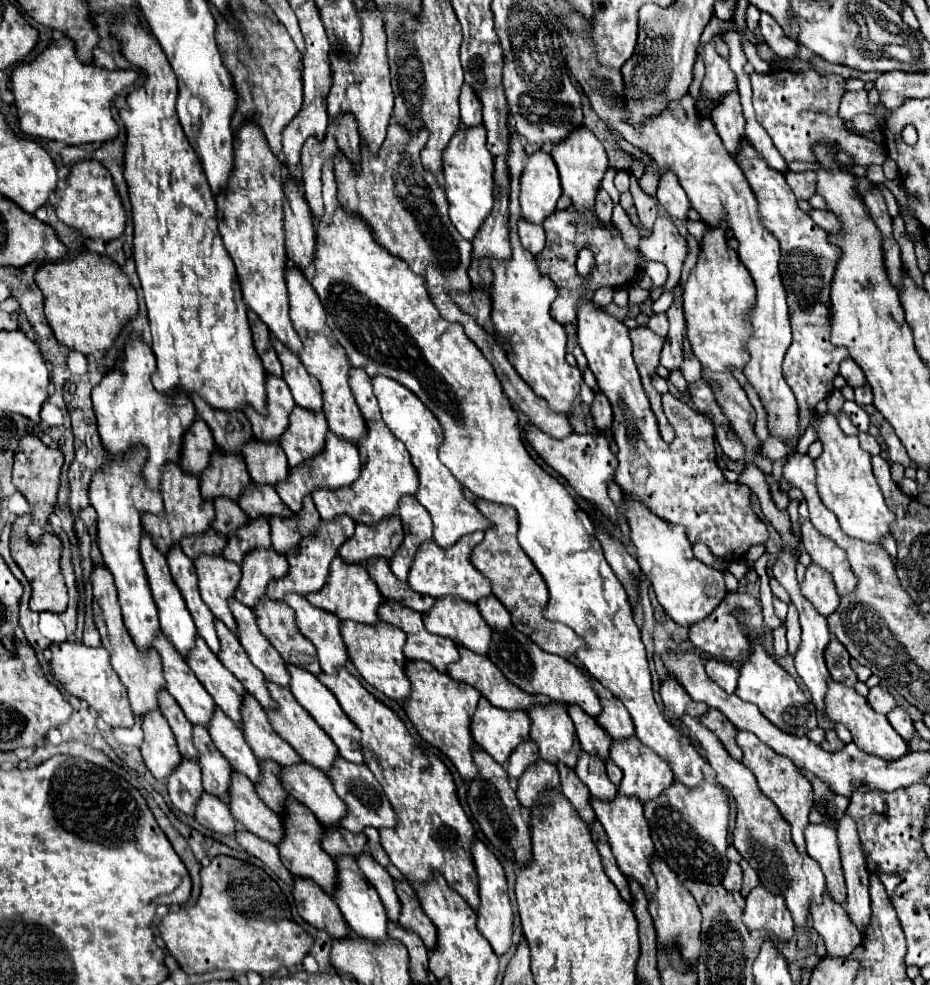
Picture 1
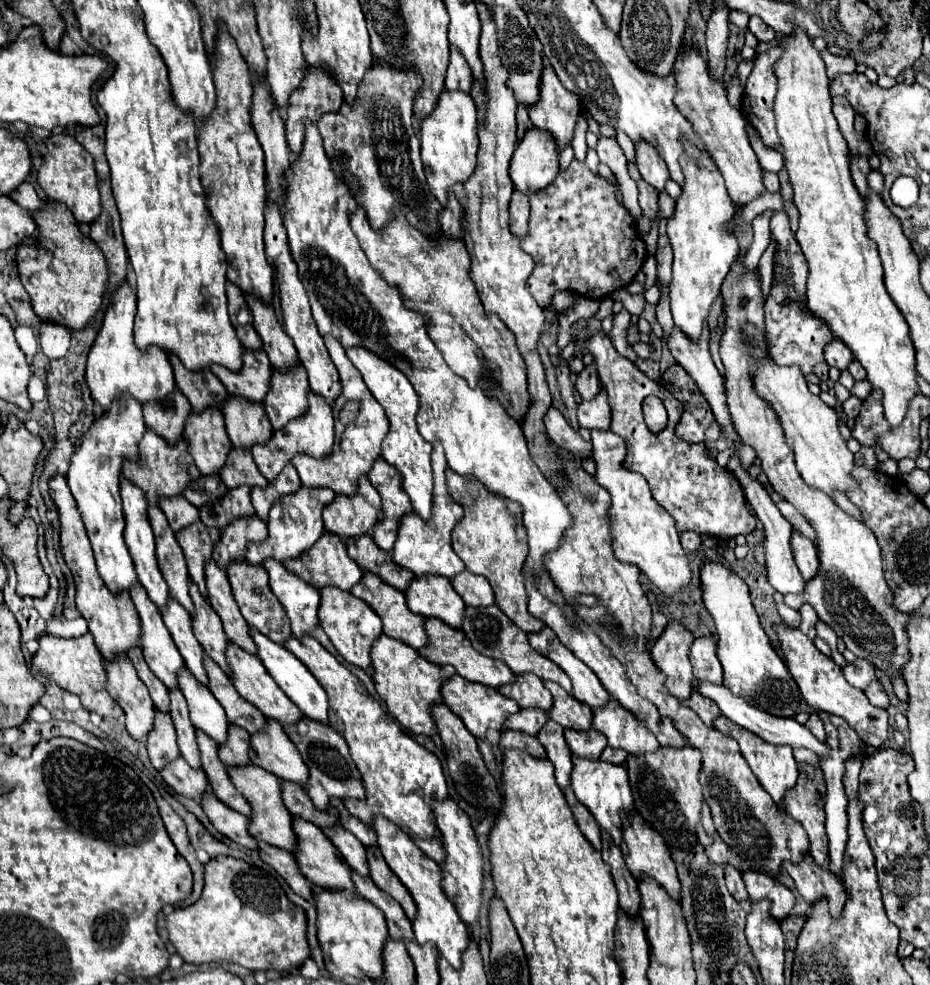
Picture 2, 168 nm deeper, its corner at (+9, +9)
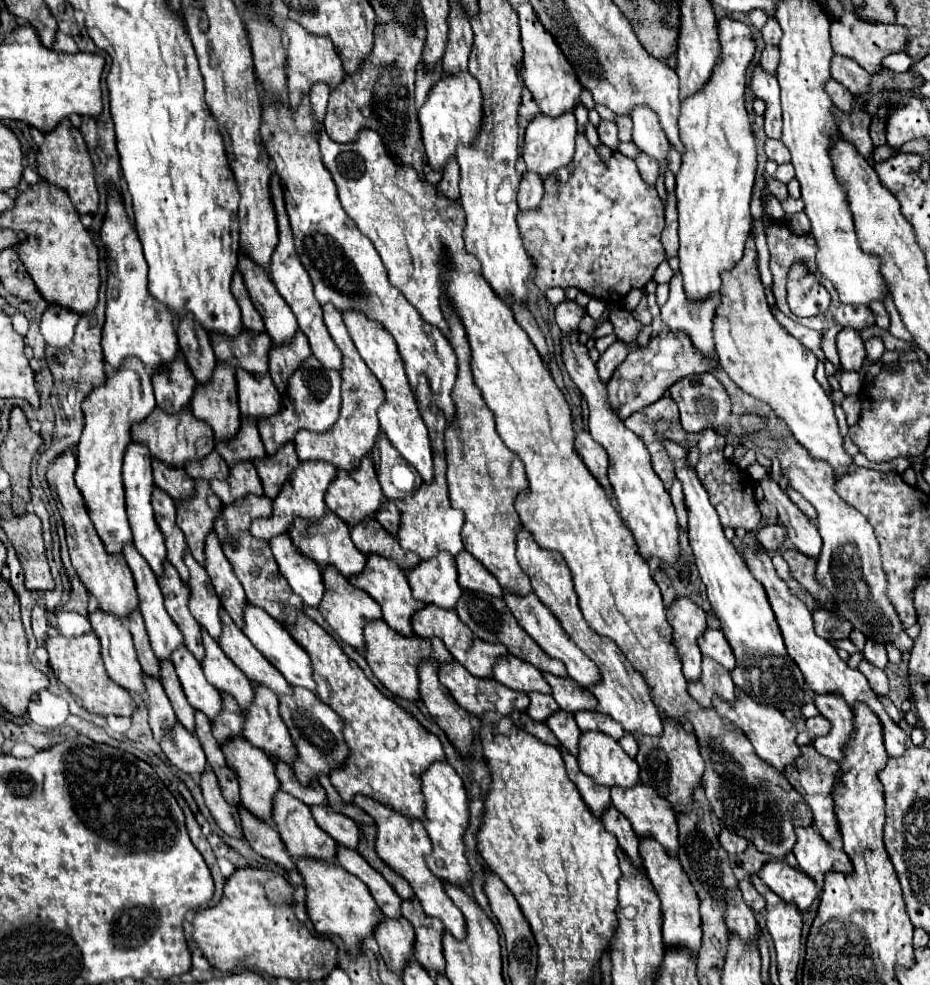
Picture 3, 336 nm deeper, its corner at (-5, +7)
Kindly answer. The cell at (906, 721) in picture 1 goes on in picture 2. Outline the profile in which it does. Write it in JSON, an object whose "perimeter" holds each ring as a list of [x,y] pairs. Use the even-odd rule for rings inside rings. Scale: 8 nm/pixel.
{"perimeter":[[[873,680],[873,684],[869,684],[869,688],[865,688],[863,692],[865,692],[865,696],[869,698],[871,704],[875,704],[879,708],[889,708],[889,696],[883,690],[883,686],[881,686],[879,680]]]}

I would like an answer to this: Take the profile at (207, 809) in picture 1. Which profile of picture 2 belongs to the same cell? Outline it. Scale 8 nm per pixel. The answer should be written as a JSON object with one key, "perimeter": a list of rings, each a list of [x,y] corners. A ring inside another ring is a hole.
{"perimeter":[[[183,756],[173,760],[173,764],[165,764],[165,768],[161,768],[161,776],[175,792],[193,800],[201,800],[201,794],[207,790],[205,772],[201,768],[189,768]]]}

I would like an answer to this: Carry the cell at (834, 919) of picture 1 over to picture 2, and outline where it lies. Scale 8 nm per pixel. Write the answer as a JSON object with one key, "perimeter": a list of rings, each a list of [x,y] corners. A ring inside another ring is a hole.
{"perimeter":[[[805,856],[805,860],[801,860],[797,864],[785,862],[785,870],[795,880],[799,894],[809,904],[813,904],[819,898],[827,898],[831,914],[833,916],[841,914],[843,904],[847,900],[847,894],[845,894],[843,882],[837,880],[837,876],[833,876],[829,870],[815,864],[815,860],[809,856]]]}

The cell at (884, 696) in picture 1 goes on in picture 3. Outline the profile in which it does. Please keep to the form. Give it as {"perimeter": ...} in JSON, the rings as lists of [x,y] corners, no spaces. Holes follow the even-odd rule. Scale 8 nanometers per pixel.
{"perimeter":[[[867,640],[865,644],[865,650],[863,650],[863,656],[869,664],[877,666],[877,668],[885,668],[887,666],[887,652],[885,652],[885,646],[875,646],[875,642]]]}

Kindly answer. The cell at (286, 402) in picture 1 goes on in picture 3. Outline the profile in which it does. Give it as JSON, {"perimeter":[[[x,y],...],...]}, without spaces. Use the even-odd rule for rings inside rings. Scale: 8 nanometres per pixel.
{"perimeter":[[[243,330],[237,342],[229,338],[211,338],[211,344],[217,360],[223,364],[243,368],[255,376],[269,372],[269,350],[273,346],[269,334],[251,334]]]}

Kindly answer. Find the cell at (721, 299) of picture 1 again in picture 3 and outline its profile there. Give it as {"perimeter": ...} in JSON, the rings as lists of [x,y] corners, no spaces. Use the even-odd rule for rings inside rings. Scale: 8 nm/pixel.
{"perimeter":[[[729,18],[719,20],[719,42],[723,50],[721,66],[715,68],[707,88],[681,102],[679,116],[679,134],[685,144],[675,190],[681,238],[679,262],[683,288],[691,304],[701,304],[721,290],[721,274],[733,270],[743,258],[753,222],[751,190],[755,184],[757,152],[743,96],[745,70],[753,60],[755,42],[747,24]]]}

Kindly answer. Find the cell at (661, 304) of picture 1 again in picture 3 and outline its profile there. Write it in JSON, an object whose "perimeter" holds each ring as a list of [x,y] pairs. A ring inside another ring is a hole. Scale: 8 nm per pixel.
{"perimeter":[[[673,276],[669,284],[671,284],[671,292],[669,292],[669,300],[661,306],[661,320],[669,326],[669,330],[685,332],[701,354],[705,356],[715,354],[713,320],[721,304],[721,296],[715,294],[715,298],[707,298],[707,304],[699,306],[699,310],[691,310],[683,294],[681,276]]]}

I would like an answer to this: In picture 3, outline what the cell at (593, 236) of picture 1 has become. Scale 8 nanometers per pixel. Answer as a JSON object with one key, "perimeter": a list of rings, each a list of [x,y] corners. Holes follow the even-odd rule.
{"perimeter":[[[585,134],[577,136],[575,158],[571,166],[557,170],[551,178],[545,180],[545,196],[539,204],[539,210],[531,214],[519,212],[519,230],[523,234],[523,244],[527,254],[537,260],[533,282],[541,292],[549,288],[579,288],[591,298],[603,300],[605,304],[621,302],[629,290],[645,288],[653,278],[655,268],[665,260],[661,246],[661,230],[665,226],[661,200],[655,190],[643,182],[637,164],[623,156],[613,154],[611,162],[605,164]]]}

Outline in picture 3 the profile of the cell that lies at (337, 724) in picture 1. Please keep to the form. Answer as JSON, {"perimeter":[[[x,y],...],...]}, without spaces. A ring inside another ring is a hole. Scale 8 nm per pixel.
{"perimeter":[[[247,604],[245,608],[245,628],[243,628],[245,636],[257,646],[259,652],[265,654],[265,658],[287,678],[287,682],[291,686],[303,686],[307,690],[311,690],[313,694],[317,694],[317,682],[313,680],[313,664],[309,654],[297,646],[297,642],[291,638],[291,634],[283,628],[283,624],[271,620],[267,616],[267,612],[263,608],[251,606]]]}

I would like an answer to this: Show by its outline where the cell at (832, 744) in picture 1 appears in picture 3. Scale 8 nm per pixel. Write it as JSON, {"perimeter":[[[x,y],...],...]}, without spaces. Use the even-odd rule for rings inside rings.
{"perimeter":[[[815,716],[815,718],[807,720],[807,728],[813,736],[825,736],[831,732],[831,722],[823,716]]]}

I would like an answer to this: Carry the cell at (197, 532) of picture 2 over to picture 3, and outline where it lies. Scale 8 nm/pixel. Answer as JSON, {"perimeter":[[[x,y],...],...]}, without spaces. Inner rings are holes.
{"perimeter":[[[195,482],[195,498],[177,504],[177,526],[183,530],[193,558],[205,566],[205,538],[219,518],[221,502],[207,482]]]}

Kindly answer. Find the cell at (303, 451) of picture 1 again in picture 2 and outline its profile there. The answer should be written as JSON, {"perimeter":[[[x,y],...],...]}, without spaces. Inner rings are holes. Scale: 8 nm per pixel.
{"perimeter":[[[297,364],[293,372],[277,372],[277,368],[273,368],[273,380],[269,382],[263,406],[275,430],[307,412],[307,392],[307,372],[301,364]]]}

